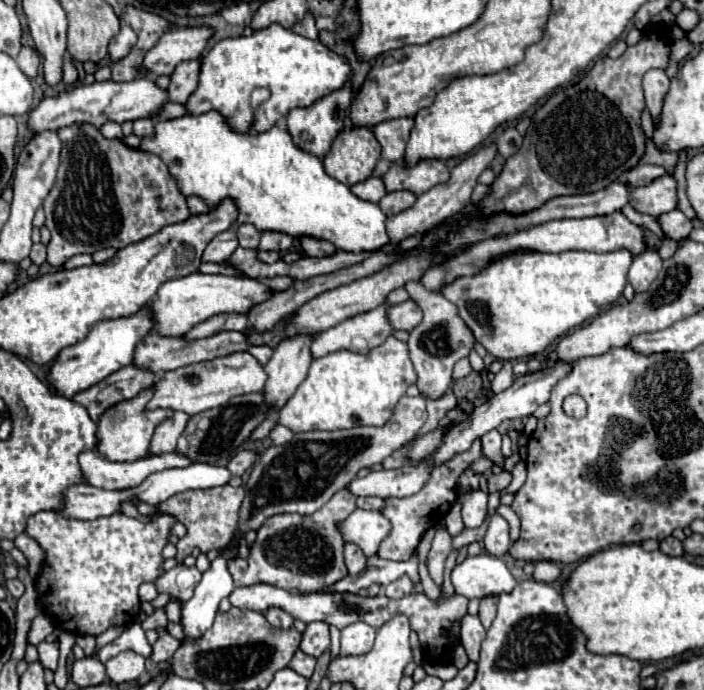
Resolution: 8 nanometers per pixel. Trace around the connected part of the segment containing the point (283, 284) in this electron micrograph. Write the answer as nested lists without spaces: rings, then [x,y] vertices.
[[[278,276],[274,278],[255,278],[256,281],[272,287],[274,291],[284,291],[288,285],[292,285],[292,279],[288,276]]]

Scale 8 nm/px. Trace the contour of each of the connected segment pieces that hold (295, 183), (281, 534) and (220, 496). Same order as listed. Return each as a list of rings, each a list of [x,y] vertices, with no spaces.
[[[208,111],[200,115],[184,115],[180,119],[156,121],[156,135],[150,139],[142,139],[140,149],[156,153],[168,165],[168,169],[172,169],[172,175],[176,177],[180,189],[184,189],[186,197],[198,195],[210,207],[218,205],[224,197],[232,197],[240,211],[238,223],[252,223],[258,231],[276,229],[292,237],[310,235],[330,241],[338,249],[354,253],[380,249],[388,243],[388,235],[384,229],[386,215],[380,211],[380,207],[376,203],[358,199],[356,195],[352,195],[348,185],[328,177],[322,167],[322,161],[316,155],[296,147],[290,133],[278,127],[272,127],[270,131],[258,135],[242,135],[232,131],[224,123],[220,113]]]
[[[340,489],[334,497],[312,515],[280,513],[268,517],[258,529],[256,541],[248,549],[248,557],[234,557],[228,561],[228,571],[236,587],[244,585],[274,585],[290,591],[320,591],[348,575],[344,565],[344,539],[338,523],[342,523],[356,509],[356,495]]]
[[[230,483],[210,489],[190,489],[184,493],[172,495],[168,501],[160,503],[158,509],[162,513],[170,513],[178,517],[188,529],[188,535],[178,541],[178,553],[176,559],[182,563],[184,557],[192,553],[194,547],[198,547],[202,553],[208,553],[212,549],[222,549],[228,545],[228,541],[236,535],[238,529],[238,511],[244,501],[244,487],[232,487]]]

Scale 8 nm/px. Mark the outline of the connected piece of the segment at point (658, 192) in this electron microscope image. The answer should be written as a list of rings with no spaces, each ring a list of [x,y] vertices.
[[[664,175],[660,181],[652,181],[652,185],[646,185],[644,189],[634,189],[630,205],[640,213],[654,217],[674,211],[678,207],[676,179],[672,175]]]

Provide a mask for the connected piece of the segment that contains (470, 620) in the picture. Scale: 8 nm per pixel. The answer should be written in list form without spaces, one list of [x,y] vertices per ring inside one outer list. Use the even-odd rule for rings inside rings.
[[[464,615],[460,621],[460,643],[464,645],[468,659],[478,661],[478,651],[480,643],[484,639],[486,629],[480,625],[480,619],[474,615]]]

